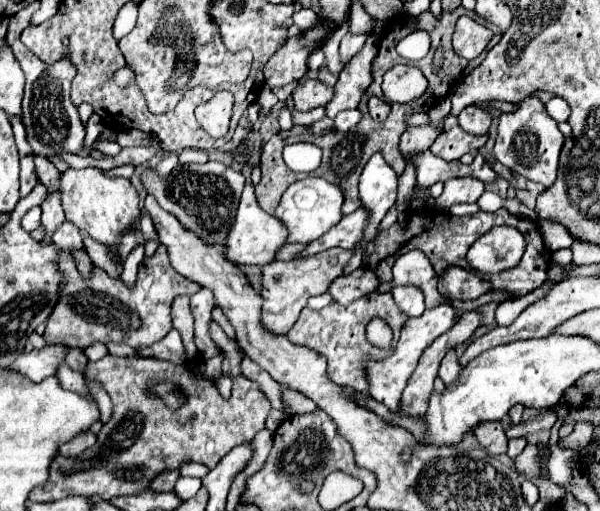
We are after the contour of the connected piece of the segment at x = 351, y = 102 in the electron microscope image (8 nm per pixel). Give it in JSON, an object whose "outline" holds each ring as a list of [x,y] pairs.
{"outline":[[[370,35],[364,49],[346,63],[342,73],[338,75],[338,81],[334,85],[334,95],[330,103],[326,105],[326,115],[334,119],[344,109],[356,109],[360,103],[360,97],[364,89],[370,85],[370,61],[376,55],[376,41],[378,35]]]}

